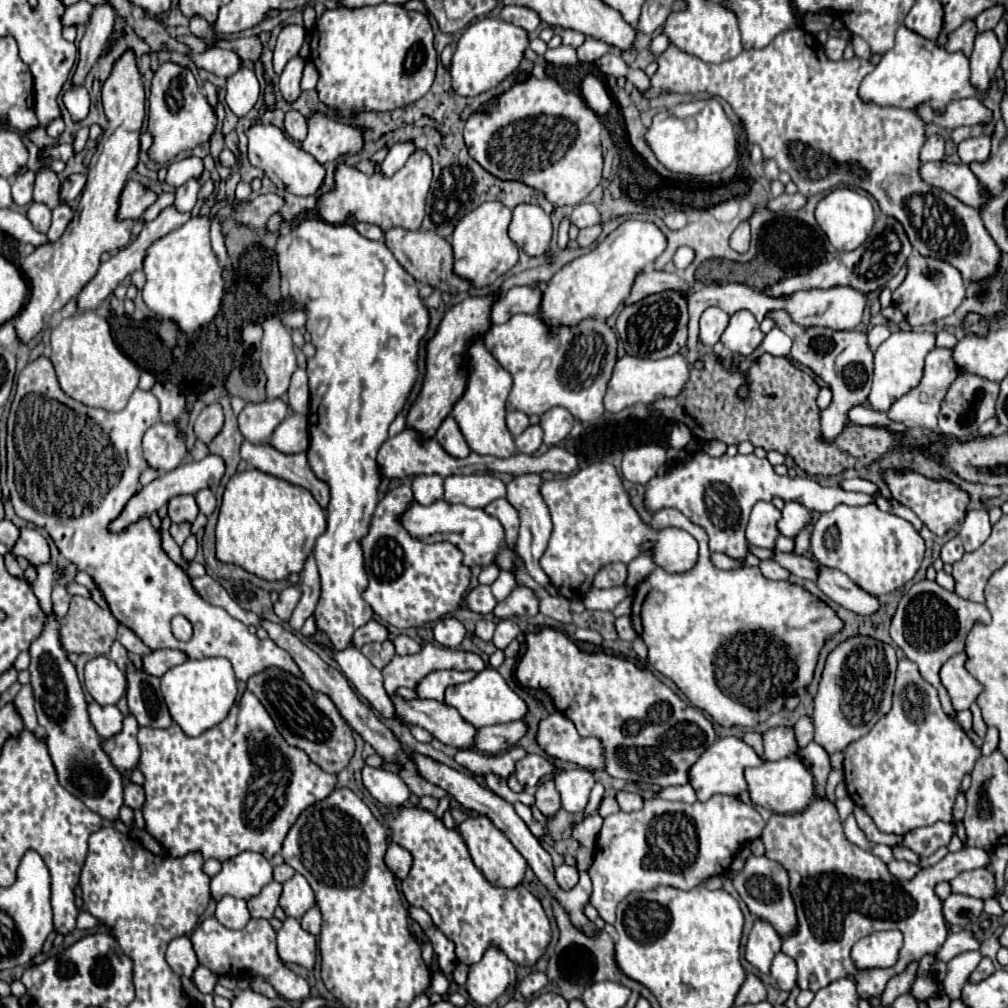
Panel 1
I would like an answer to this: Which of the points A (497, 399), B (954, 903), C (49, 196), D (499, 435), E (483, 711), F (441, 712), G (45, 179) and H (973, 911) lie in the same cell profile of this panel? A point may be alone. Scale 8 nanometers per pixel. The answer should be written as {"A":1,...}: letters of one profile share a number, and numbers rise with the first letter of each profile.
{"A":1,"B":2,"C":3,"D":1,"E":4,"F":5,"G":3,"H":2}

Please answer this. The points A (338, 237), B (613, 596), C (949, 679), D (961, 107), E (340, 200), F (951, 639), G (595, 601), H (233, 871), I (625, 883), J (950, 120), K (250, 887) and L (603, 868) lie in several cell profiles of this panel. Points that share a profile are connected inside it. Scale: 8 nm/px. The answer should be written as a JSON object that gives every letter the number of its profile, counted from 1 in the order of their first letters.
{"A":1,"B":2,"C":3,"D":4,"E":5,"F":6,"G":2,"H":7,"I":8,"J":4,"K":7,"L":8}

